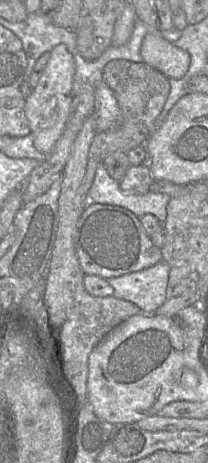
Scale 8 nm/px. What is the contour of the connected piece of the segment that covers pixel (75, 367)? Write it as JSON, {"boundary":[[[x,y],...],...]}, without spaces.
{"boundary":[[[91,114],[85,119],[73,143],[70,157],[62,172],[57,235],[48,266],[44,296],[48,313],[48,330],[52,330],[61,342],[66,377],[82,402],[87,401],[88,361],[92,350],[115,327],[130,317],[142,313],[132,302],[114,296],[92,296],[83,284],[85,274],[79,265],[75,250],[77,224],[85,209],[85,206],[80,204],[78,188],[86,172],[89,149],[96,133],[95,117]]]}

